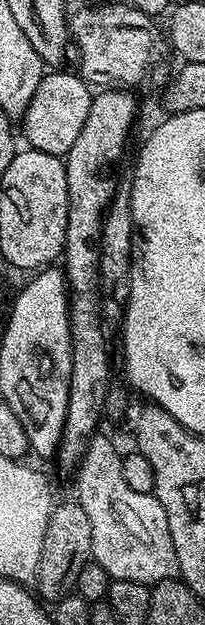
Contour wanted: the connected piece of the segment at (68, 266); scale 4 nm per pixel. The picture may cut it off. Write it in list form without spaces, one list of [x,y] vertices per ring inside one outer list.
[[[104,89],[93,98],[90,105],[90,113],[86,116],[86,125],[82,125],[82,133],[78,133],[74,145],[70,145],[67,156],[64,159],[64,168],[66,169],[66,189],[68,190],[68,220],[66,221],[66,241],[64,242],[64,253],[62,256],[62,270],[66,280],[66,286],[69,293],[68,301],[68,328],[70,329],[70,337],[72,338],[72,360],[70,361],[70,373],[68,374],[68,397],[66,399],[66,417],[64,424],[58,429],[58,446],[54,452],[55,462],[60,462],[60,467],[69,473],[75,472],[79,468],[80,463],[84,459],[86,449],[90,445],[90,441],[101,430],[100,418],[105,418],[106,415],[106,397],[108,396],[108,389],[113,382],[112,379],[112,363],[108,360],[108,339],[104,336],[104,331],[100,328],[102,324],[102,295],[100,290],[100,230],[102,229],[102,221],[104,215],[108,211],[108,206],[112,200],[112,196],[118,190],[116,179],[112,176],[112,166],[119,161],[124,155],[124,146],[128,143],[128,134],[132,131],[132,126],[136,123],[136,99],[131,90],[128,89]]]

